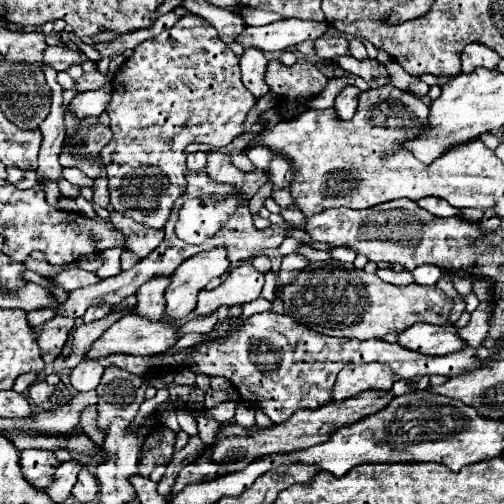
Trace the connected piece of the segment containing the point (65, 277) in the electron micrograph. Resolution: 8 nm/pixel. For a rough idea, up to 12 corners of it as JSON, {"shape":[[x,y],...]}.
{"shape":[[65,268],[51,280],[63,290],[99,282],[93,272]]}

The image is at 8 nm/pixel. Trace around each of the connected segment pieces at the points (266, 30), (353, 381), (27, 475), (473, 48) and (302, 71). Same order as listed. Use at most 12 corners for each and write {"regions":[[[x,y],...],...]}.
{"regions":[[[287,18],[247,26],[237,42],[281,52],[331,32],[325,20]],[[381,364],[345,366],[333,398],[343,402],[365,390],[389,392],[393,370]],[[21,452],[23,478],[43,490],[61,464],[53,452]],[[483,44],[461,54],[465,74],[479,66],[495,70],[499,54]],[[297,60],[289,68],[267,66],[271,92],[299,100],[319,94],[327,78],[317,66]]]}

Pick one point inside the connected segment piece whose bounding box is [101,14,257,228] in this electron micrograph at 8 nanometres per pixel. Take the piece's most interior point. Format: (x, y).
(183, 86)

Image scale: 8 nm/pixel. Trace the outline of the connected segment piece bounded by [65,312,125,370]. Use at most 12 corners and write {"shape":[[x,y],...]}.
{"shape":[[109,312],[105,318],[75,328],[67,370],[85,358],[113,322],[125,314]]}

